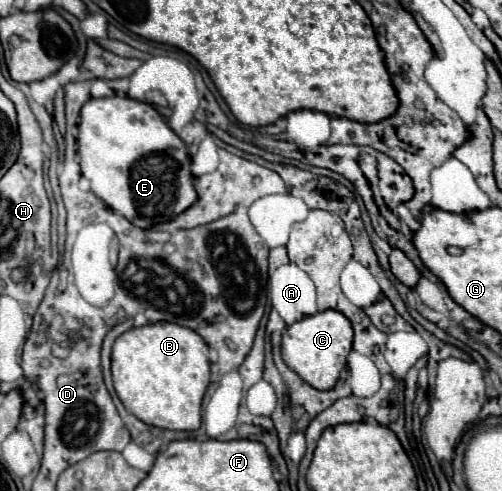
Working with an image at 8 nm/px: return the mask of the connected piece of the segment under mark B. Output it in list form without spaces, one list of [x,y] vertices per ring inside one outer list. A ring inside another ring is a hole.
[[[147,323],[133,327],[113,343],[113,385],[129,413],[143,423],[195,431],[201,423],[201,401],[209,385],[209,347],[189,327],[177,323]]]

